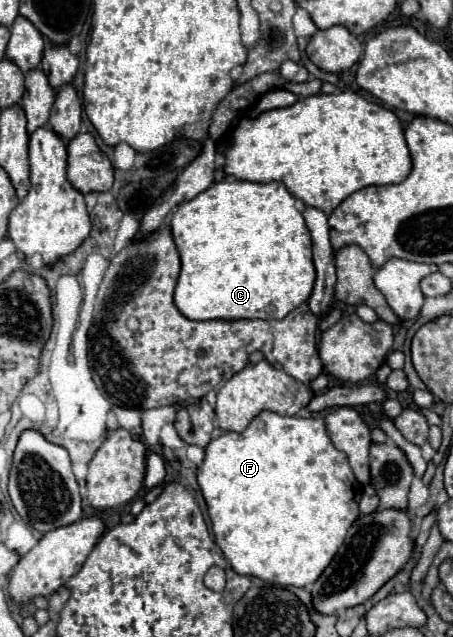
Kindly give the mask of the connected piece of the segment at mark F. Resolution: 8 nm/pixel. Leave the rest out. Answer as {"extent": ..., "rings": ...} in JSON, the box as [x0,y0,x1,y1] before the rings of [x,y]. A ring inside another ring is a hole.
{"extent":[198,411,362,587],"rings":[[[262,411],[244,433],[222,433],[220,437],[212,439],[206,447],[204,463],[198,467],[198,485],[206,499],[207,513],[212,521],[212,531],[214,531],[216,543],[222,549],[224,557],[230,561],[232,569],[238,575],[258,577],[258,579],[274,583],[274,585],[292,585],[292,587],[312,585],[322,575],[322,571],[328,567],[330,559],[334,557],[338,547],[344,543],[346,531],[358,519],[358,499],[362,493],[362,487],[358,485],[358,481],[348,465],[348,457],[342,451],[338,451],[334,447],[334,443],[330,441],[330,437],[326,433],[326,423],[322,417],[308,417],[308,419],[282,417],[272,411]]]}

